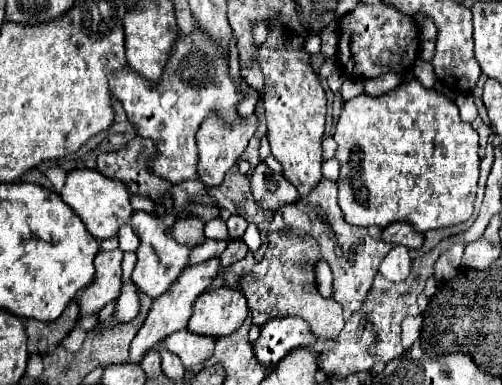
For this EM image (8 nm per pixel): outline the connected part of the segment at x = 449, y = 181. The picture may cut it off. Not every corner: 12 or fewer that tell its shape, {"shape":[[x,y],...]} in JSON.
{"shape":[[418,79],[342,105],[338,205],[472,217],[478,133]]}

